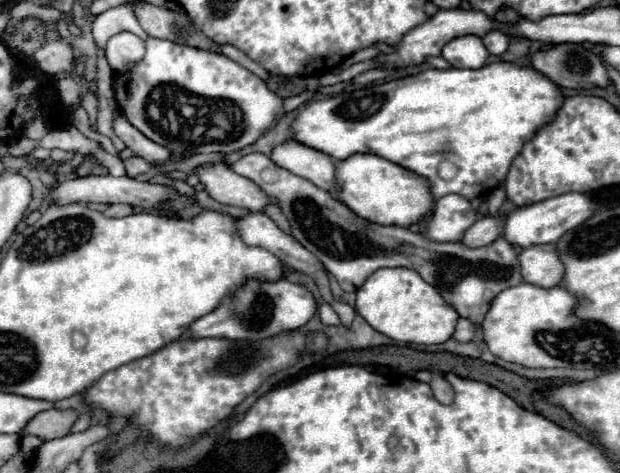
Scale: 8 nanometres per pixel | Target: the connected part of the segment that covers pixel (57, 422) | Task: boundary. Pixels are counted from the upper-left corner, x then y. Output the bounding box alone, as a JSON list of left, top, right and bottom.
[21,408,77,442]

